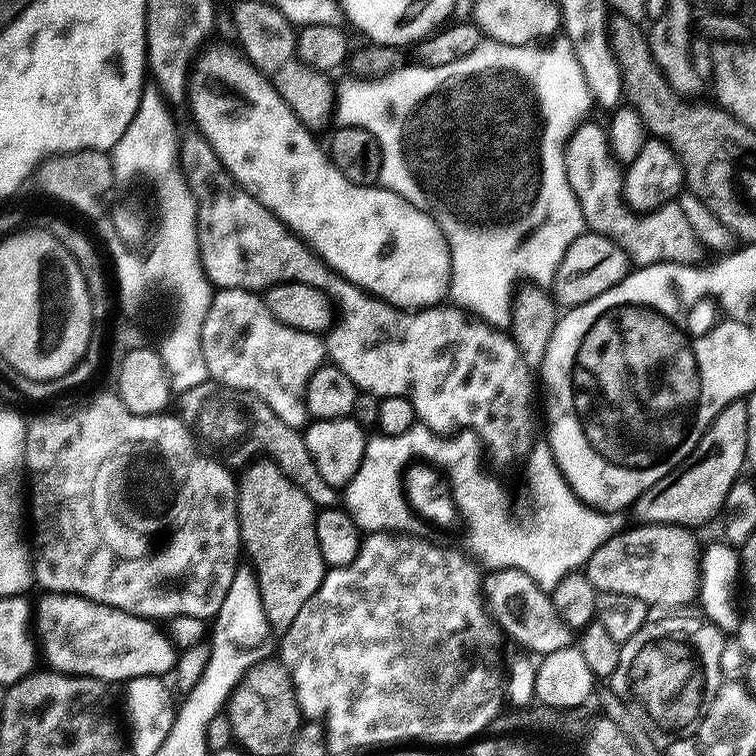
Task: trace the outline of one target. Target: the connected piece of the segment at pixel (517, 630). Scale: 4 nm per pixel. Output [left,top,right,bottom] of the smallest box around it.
[484,566,573,654]

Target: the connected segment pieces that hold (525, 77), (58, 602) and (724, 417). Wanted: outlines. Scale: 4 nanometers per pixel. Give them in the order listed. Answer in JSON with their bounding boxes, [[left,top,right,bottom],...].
[[334,42,594,324],[34,592,178,682],[630,400,746,526]]

